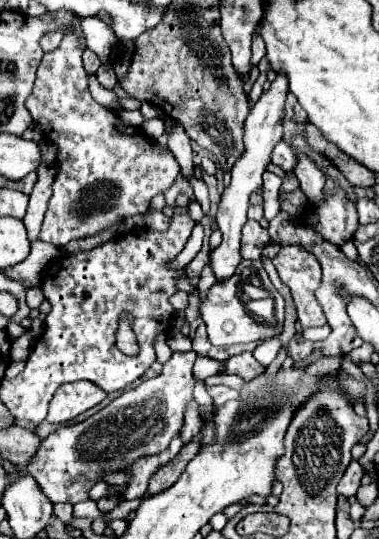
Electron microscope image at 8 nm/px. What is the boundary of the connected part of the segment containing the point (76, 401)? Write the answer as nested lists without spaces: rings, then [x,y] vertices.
[[[81,380],[81,382],[63,384],[63,388],[59,388],[51,400],[47,420],[53,424],[69,422],[81,412],[99,404],[105,396],[107,394],[97,384],[91,384],[91,382]]]

